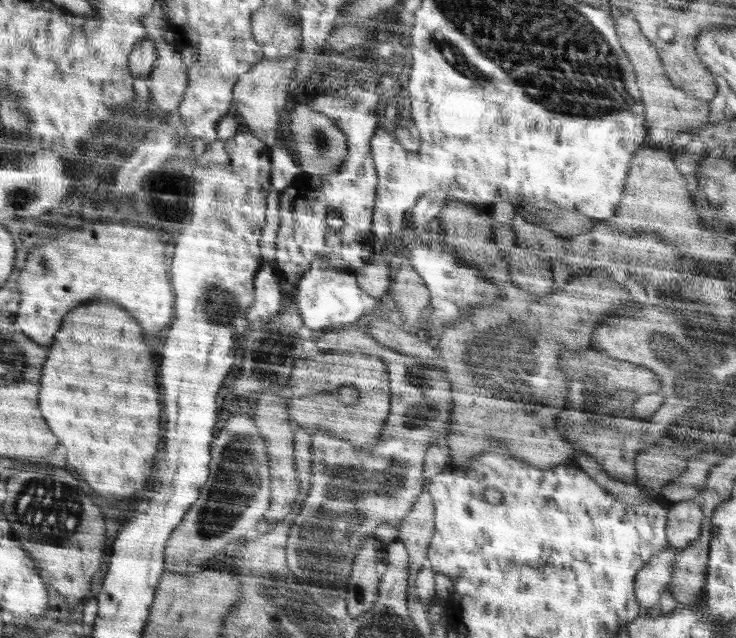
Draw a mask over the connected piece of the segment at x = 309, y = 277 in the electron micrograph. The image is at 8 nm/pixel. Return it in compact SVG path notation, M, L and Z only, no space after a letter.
M328 256L316 258L316 264L311 264L310 269L303 274L301 282L295 288L295 302L298 302L296 308L300 310L300 318L304 318L304 326L310 330L352 324L360 316L369 315L378 306L376 298L361 290L353 273L348 268L339 268L333 264L332 258Z

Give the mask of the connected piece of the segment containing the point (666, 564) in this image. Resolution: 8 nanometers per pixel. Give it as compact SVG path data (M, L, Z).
M670 544L662 553L652 557L642 569L639 570L635 578L635 599L638 600L639 612L646 614L647 610L659 604L660 598L668 592L673 578L673 565L676 565L677 549Z

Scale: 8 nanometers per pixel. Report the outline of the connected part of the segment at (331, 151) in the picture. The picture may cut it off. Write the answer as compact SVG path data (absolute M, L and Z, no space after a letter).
M307 105L296 106L289 113L289 119L290 138L296 146L294 156L299 162L301 175L319 177L336 174L347 155L346 135L326 115L315 112Z

